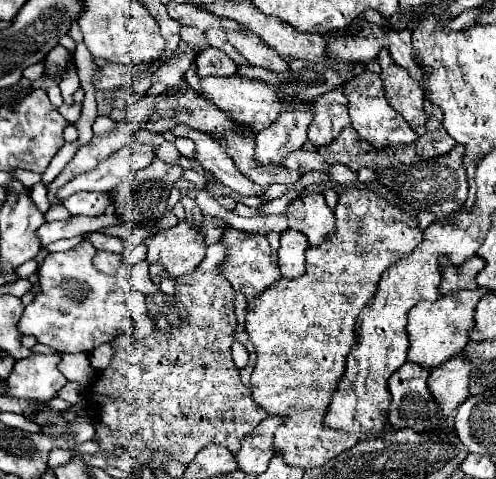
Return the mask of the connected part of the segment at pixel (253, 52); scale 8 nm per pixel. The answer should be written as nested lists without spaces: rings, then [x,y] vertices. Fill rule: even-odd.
[[[227,33],[231,45],[251,63],[257,67],[265,67],[277,75],[285,75],[291,71],[289,63],[285,59],[279,57],[279,53],[275,53],[275,49],[267,47],[263,41],[259,41],[259,37],[255,37],[251,33],[251,37],[247,37],[247,33]]]

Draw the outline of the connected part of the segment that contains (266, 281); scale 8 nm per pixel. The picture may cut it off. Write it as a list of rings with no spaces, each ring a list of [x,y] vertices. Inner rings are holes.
[[[227,227],[221,241],[227,245],[227,251],[229,251],[227,261],[223,263],[223,275],[231,281],[235,291],[241,291],[245,297],[257,297],[263,289],[271,287],[275,281],[281,279],[279,265],[271,257],[271,247],[265,235],[243,233]]]

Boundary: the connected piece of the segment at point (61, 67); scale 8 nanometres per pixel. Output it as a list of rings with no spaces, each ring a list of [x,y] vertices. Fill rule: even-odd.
[[[57,45],[43,61],[45,61],[45,65],[47,65],[47,75],[49,77],[53,77],[53,73],[57,73],[57,75],[63,75],[65,73],[65,69],[67,69],[67,59],[69,59],[69,55],[67,55],[67,51],[61,47],[61,45]]]

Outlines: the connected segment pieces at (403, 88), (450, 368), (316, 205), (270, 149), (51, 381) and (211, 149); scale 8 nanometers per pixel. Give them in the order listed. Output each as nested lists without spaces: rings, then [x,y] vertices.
[[[385,49],[379,51],[377,61],[381,65],[379,77],[383,79],[385,97],[389,105],[411,125],[425,125],[425,113],[423,113],[423,87],[415,85],[411,81],[409,73],[405,69],[399,69],[395,61],[387,55]]]
[[[463,353],[451,357],[443,365],[431,369],[427,387],[433,399],[439,405],[439,413],[443,417],[453,417],[457,407],[469,397],[467,381],[469,381],[469,369],[467,361],[463,361]]]
[[[305,193],[289,203],[285,211],[289,229],[305,233],[309,245],[319,245],[335,229],[335,215],[321,193]]]
[[[311,109],[303,111],[283,111],[283,117],[271,125],[271,129],[263,129],[257,133],[255,145],[255,161],[263,167],[281,165],[283,159],[299,149],[307,141],[307,127],[313,119]]]
[[[33,353],[27,359],[19,361],[19,365],[13,367],[11,377],[7,379],[5,397],[17,397],[25,401],[43,403],[57,395],[57,391],[67,383],[67,379],[57,369],[57,363],[61,361],[59,355],[41,355]]]
[[[177,125],[173,129],[175,137],[185,137],[185,139],[191,139],[195,143],[195,153],[193,157],[199,161],[199,165],[213,173],[215,179],[219,183],[223,183],[225,187],[249,197],[249,195],[263,195],[263,187],[253,183],[251,179],[243,177],[233,159],[227,155],[227,151],[207,133],[203,131],[197,131],[197,129],[191,129],[191,127],[183,127],[183,125]]]

